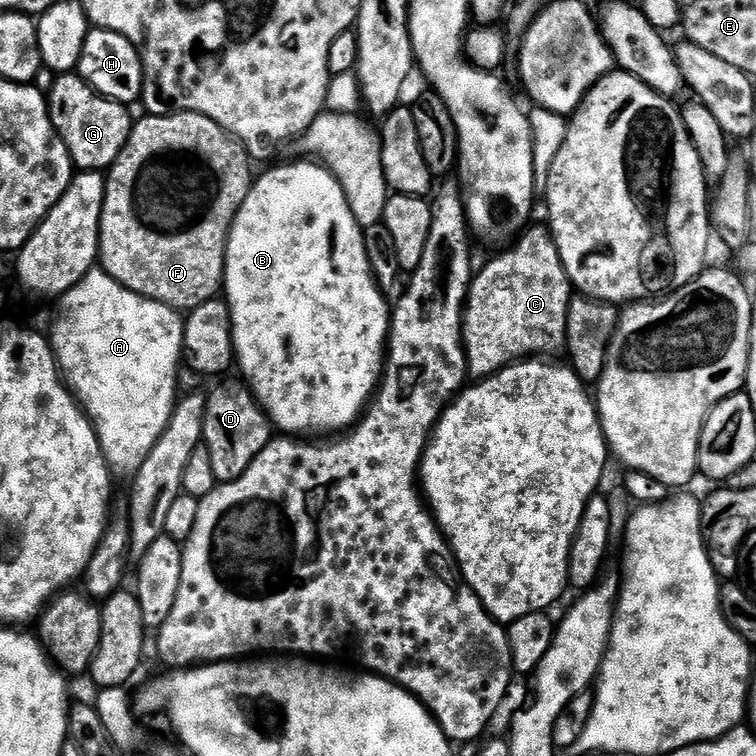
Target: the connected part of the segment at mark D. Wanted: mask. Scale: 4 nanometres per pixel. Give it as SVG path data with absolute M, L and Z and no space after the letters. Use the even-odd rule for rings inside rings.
M228 380L212 393L208 392L205 402L202 444L210 454L212 469L220 482L237 480L274 436L273 425L251 388L247 383L236 380Z

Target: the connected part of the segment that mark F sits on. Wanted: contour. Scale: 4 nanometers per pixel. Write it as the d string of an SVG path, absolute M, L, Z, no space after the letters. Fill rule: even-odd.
M176 110L176 111L173 111L173 112L172 112L172 113L171 113L171 114L168 114L168 115L172 115L172 116L156 116L156 115L160 115L160 114L148 114L148 115L152 115L152 116L148 116L148 117L146 117L146 118L145 118L145 120L140 120L140 119L137 119L137 120L136 120L136 121L135 121L135 123L133 123L133 125L132 125L132 132L131 132L131 133L130 133L130 134L129 134L129 136L128 136L128 141L127 141L127 142L126 142L126 143L125 143L125 144L124 144L124 148L123 148L123 149L122 149L122 150L121 150L121 151L120 151L120 156L119 156L119 157L118 157L118 159L116 159L116 160L115 160L115 161L114 161L114 163L113 163L113 164L112 164L112 166L111 166L111 168L109 168L109 169L107 169L107 172L106 172L106 179L105 179L105 182L104 182L104 205L103 205L103 206L102 206L102 214L101 214L101 215L100 215L100 255L99 255L99 257L98 257L98 264L99 264L99 267L100 267L100 268L101 268L101 269L103 269L103 271L106 271L106 272L108 272L108 273L109 273L109 274L110 274L110 278L114 278L114 279L115 279L115 280L117 280L117 281L118 281L118 283L119 283L119 284L121 284L121 285L122 285L122 286L126 286L126 287L127 287L127 288L129 288L129 289L130 289L130 290L131 290L131 292L137 292L137 293L138 293L138 295L140 295L140 296L145 296L145 298L146 298L146 299L147 299L147 300L157 300L157 301L158 301L158 302L162 302L162 303L163 303L163 304L165 304L165 305L166 305L166 306L170 306L170 307L171 307L171 308L174 308L174 309L177 309L177 310L191 310L191 309L194 309L194 308L197 308L197 306L199 306L199 304L201 304L201 303L202 303L202 302L206 302L206 301L207 301L207 300L210 300L210 299L213 299L213 297L215 297L215 296L216 296L216 295L217 295L217 293L219 293L219 292L220 292L220 291L221 291L221 288L222 288L222 285L223 285L223 283L224 283L224 245L225 245L225 243L226 243L226 237L227 237L227 235L228 235L228 230L229 230L229 224L230 224L230 221L231 221L231 219L232 219L232 217L233 217L233 216L235 216L235 215L236 215L236 212L237 212L237 211L238 211L238 210L239 210L239 209L240 209L240 203L241 203L241 202L243 202L243 200L244 200L244 199L245 199L245 198L246 198L246 194L247 194L247 193L248 193L248 189L249 189L249 187L250 187L250 176L249 176L249 180L248 180L248 164L247 164L247 162L246 162L246 161L244 161L244 156L245 156L245 157L246 157L246 152L245 152L245 149L244 149L244 148L243 148L243 147L241 147L241 145L240 145L240 144L239 144L239 143L237 143L237 141L235 141L235 140L233 140L233 139L232 139L232 137L231 137L231 136L229 136L229 135L228 135L228 133L227 133L227 132L225 132L225 131L224 131L224 129L223 129L223 128L219 128L219 126L218 126L218 125L217 125L217 124L215 124L215 122L214 122L214 121L212 121L212 120L211 120L211 119L210 119L210 118L206 118L206 117L205 117L205 116L203 116L203 115L202 115L202 114L198 114L198 113L197 113L197 112L181 112L181 111L179 111L179 110ZM155 160L156 160L156 173L154 173L154 174L153 174L153 176L152 176L152 180L153 180L153 182L154 182L154 183L156 183L156 185L154 185L154 186L153 186L153 188L152 188L152 180L151 180L151 178L150 178L150 177L148 177L148 176L144 176L144 167L146 167L146 166L147 166L147 164L152 164L152 163L154 163L154 162L155 162ZM151 188L152 188L152 196L144 196L144 195L146 195L146 194L147 194L147 192L148 192L148 191L150 191L150 190L151 190Z

